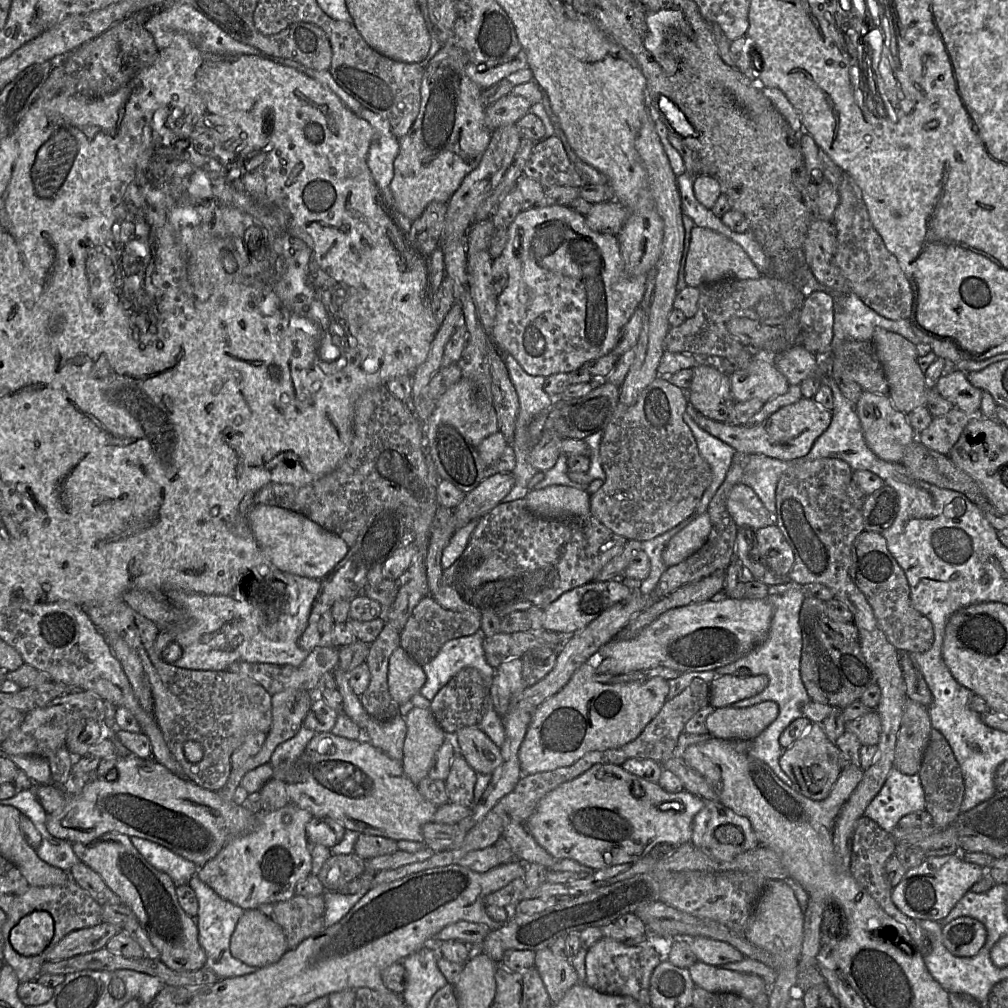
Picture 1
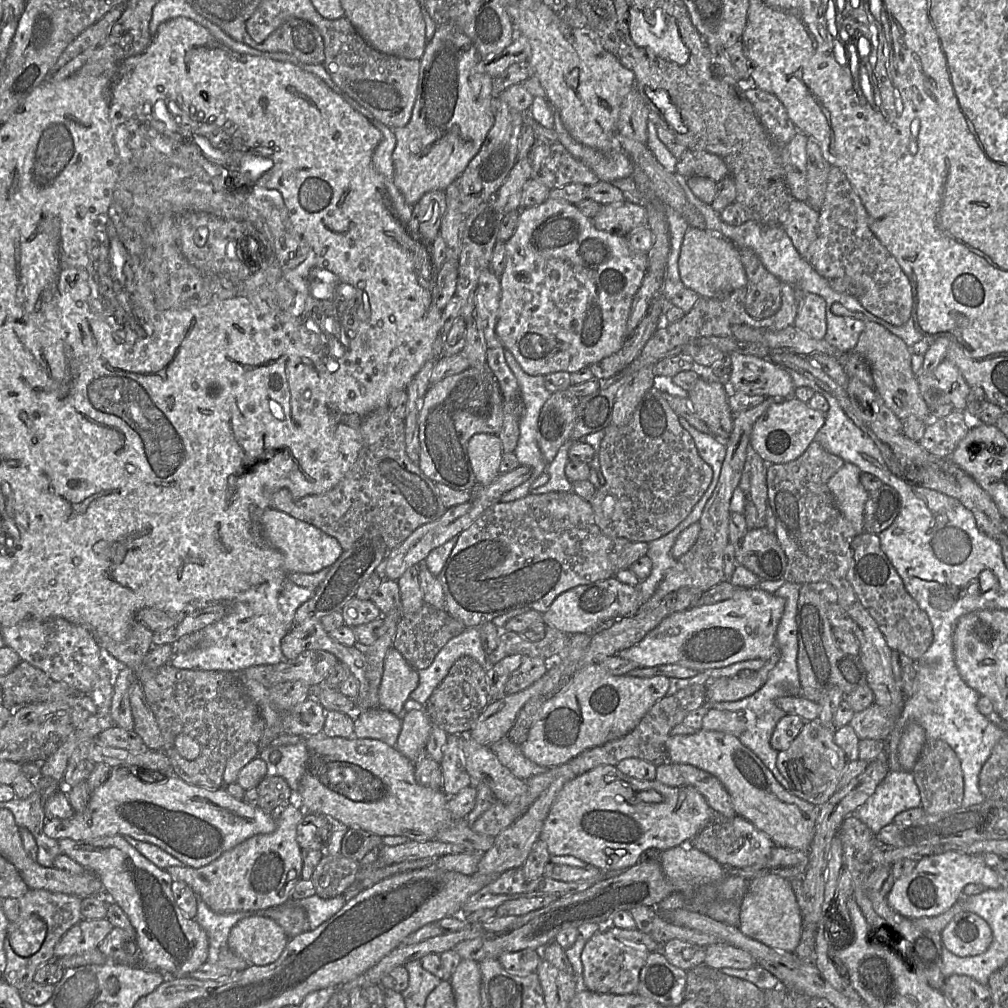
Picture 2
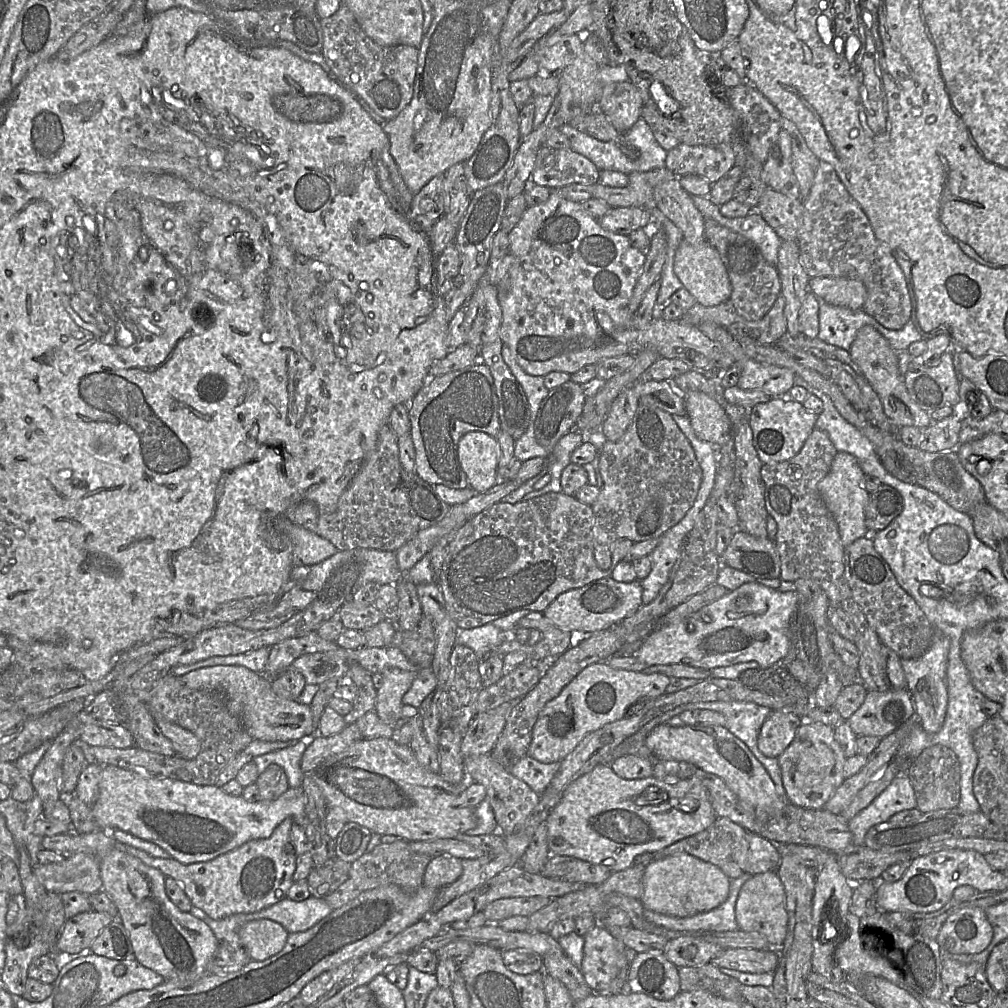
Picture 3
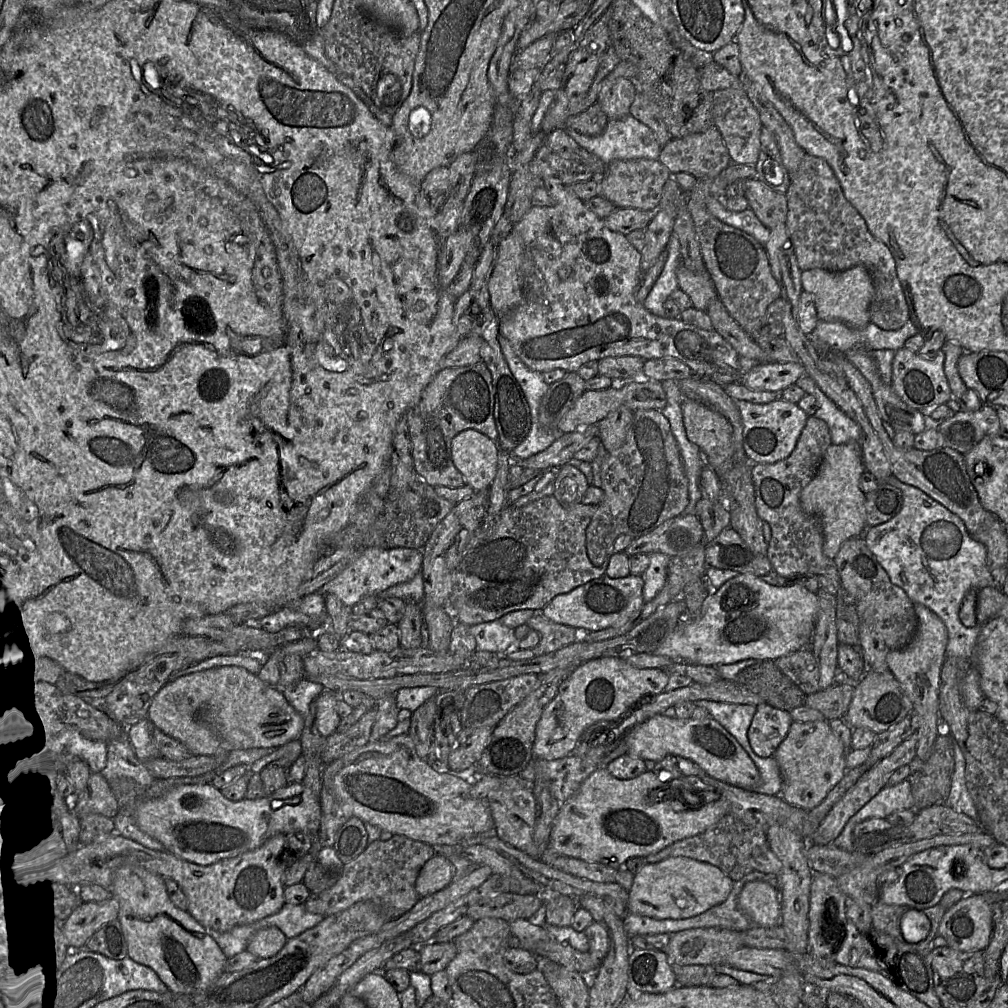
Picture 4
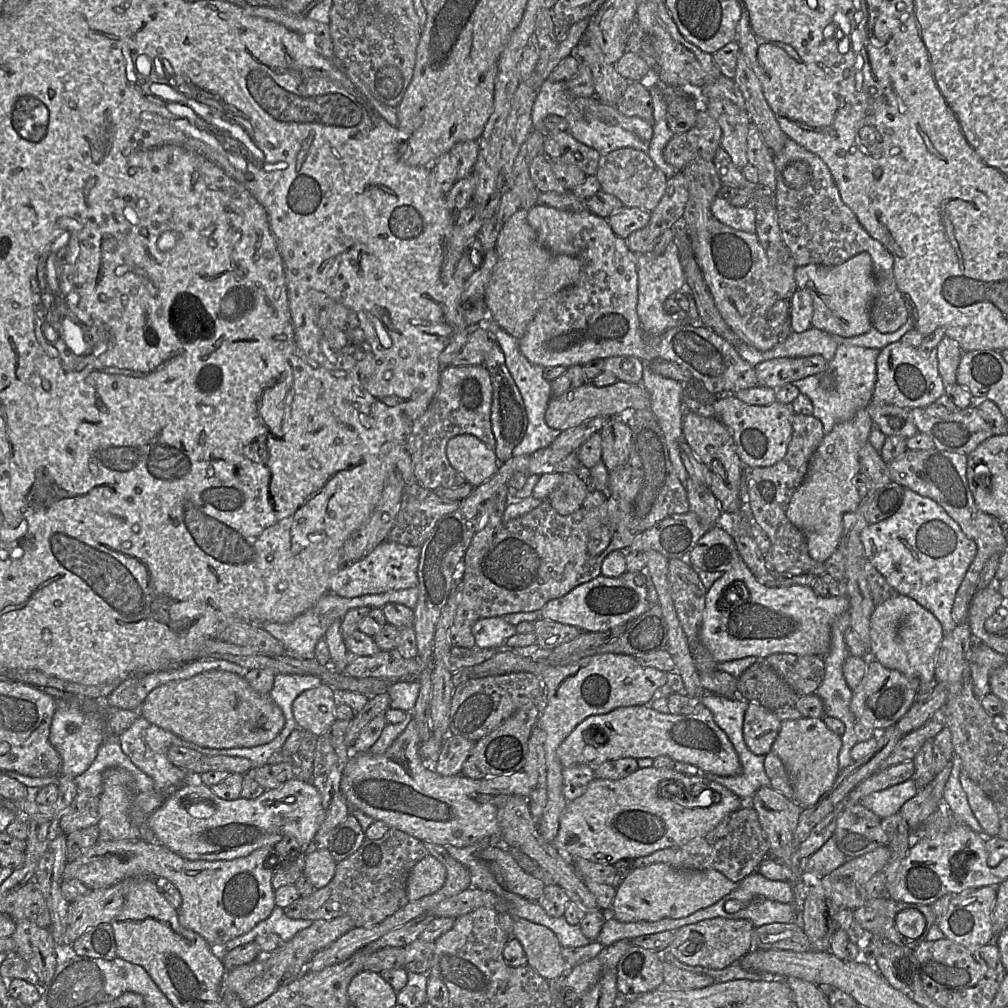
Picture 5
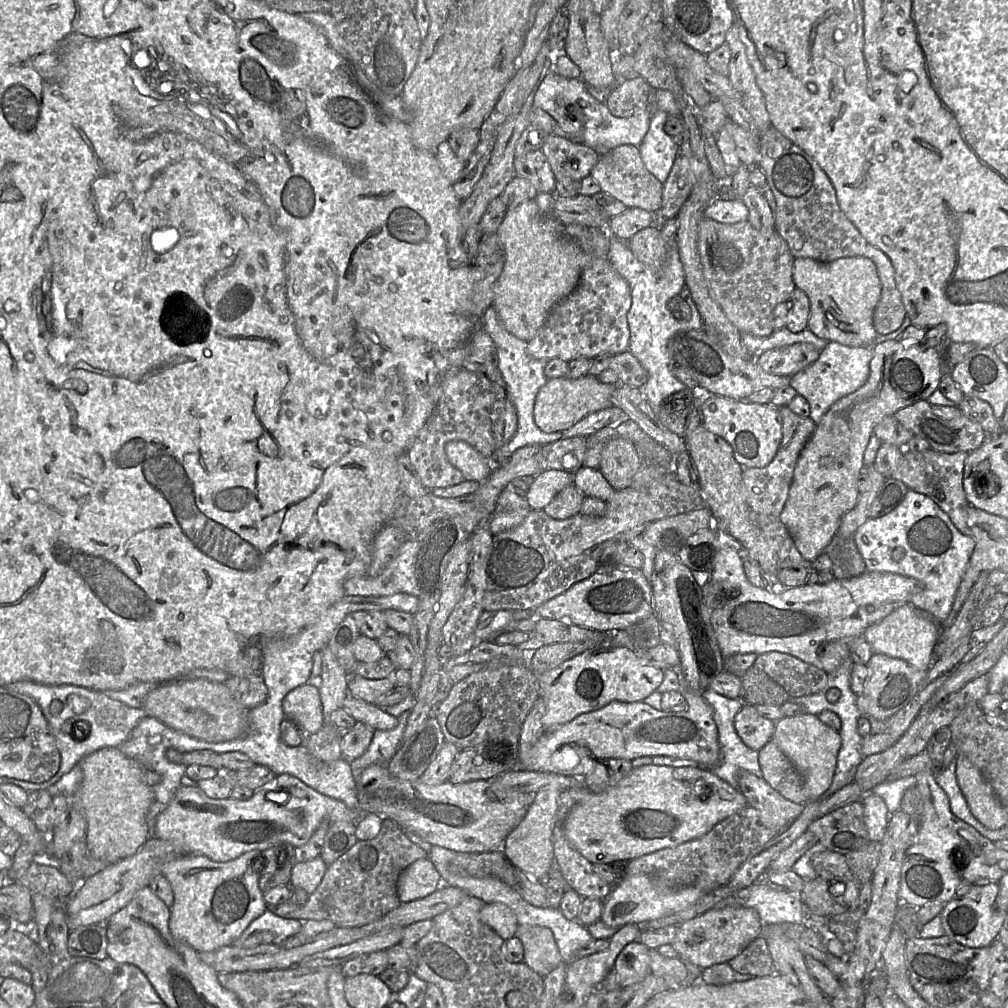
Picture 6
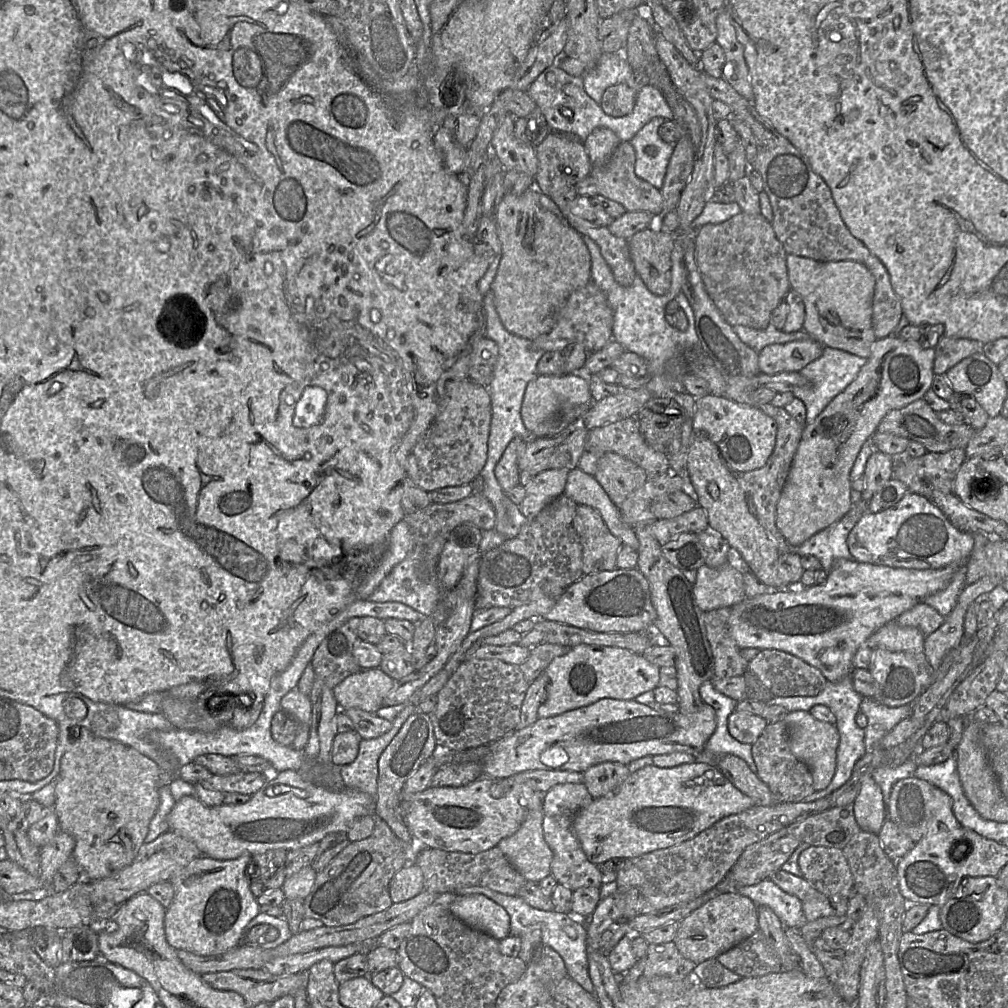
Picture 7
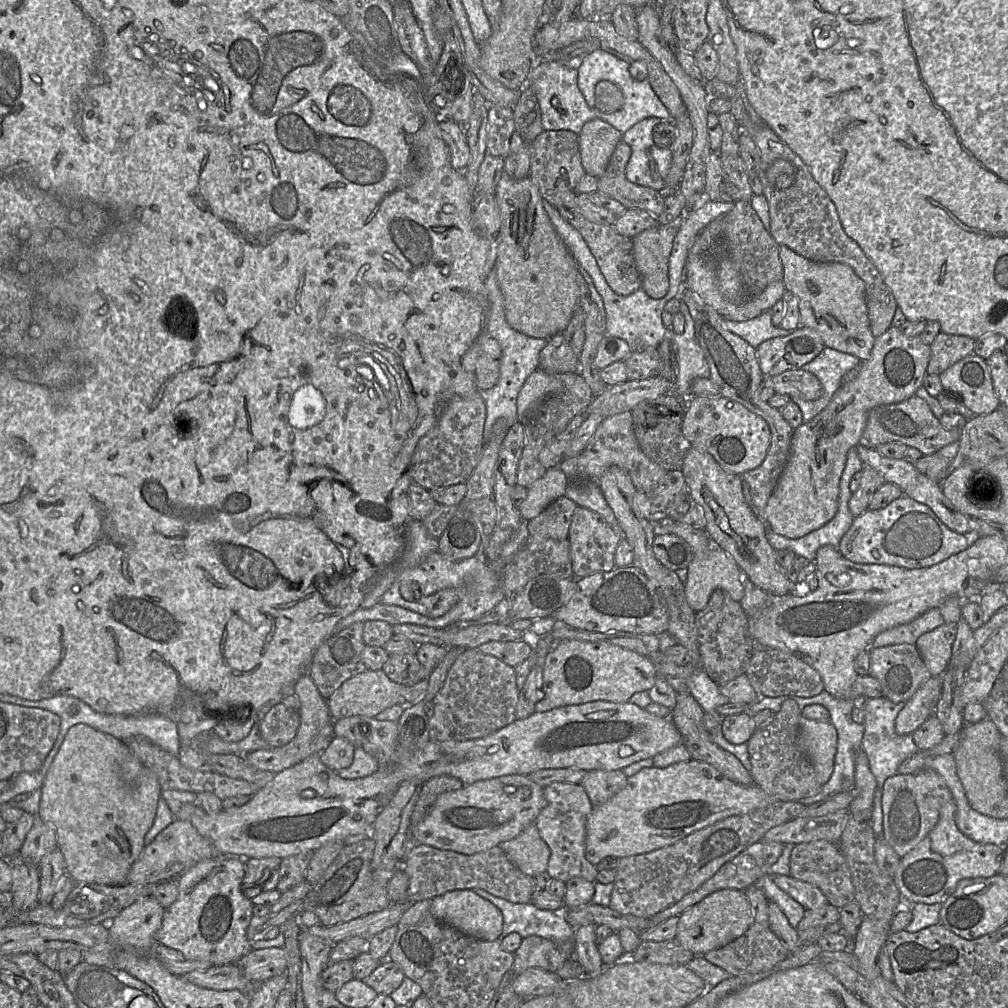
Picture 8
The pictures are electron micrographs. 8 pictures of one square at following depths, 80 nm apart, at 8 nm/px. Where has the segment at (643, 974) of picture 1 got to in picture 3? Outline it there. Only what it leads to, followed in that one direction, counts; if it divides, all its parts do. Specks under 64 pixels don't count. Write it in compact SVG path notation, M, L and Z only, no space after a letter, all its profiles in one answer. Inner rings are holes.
M596 924L584 936L580 970L595 994L609 994L609 985L623 967L629 970L632 953L608 931Z

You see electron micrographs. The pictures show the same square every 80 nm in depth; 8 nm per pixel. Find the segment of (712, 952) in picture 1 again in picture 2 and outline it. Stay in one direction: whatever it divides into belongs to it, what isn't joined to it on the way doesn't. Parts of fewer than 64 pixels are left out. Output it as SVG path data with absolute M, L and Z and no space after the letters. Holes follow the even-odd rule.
M721 942L705 947L704 964L716 970L721 968L749 969L756 965L756 962L747 951Z

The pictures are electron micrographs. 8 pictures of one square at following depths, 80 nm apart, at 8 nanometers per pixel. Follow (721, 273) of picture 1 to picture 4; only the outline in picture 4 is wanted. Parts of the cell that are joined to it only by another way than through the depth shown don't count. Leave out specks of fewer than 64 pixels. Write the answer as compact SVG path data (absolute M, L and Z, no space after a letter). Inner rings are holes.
M681 264L677 268L676 274L679 288L689 296L694 308L706 311L709 303L718 298L708 272L694 273Z

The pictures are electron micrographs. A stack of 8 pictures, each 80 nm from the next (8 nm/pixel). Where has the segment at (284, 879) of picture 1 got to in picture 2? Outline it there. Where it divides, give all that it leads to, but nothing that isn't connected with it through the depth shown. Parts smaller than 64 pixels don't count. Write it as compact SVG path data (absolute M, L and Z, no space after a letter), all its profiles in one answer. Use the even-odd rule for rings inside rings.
M290 801L277 812L272 813L275 813L276 818L276 829L272 833L250 837L203 867L173 866L165 869L166 872L170 874L173 881L189 885L198 899L216 913L262 911L285 904L290 901L291 891L301 879L302 857L301 848L296 840L296 831L306 813L296 801Z

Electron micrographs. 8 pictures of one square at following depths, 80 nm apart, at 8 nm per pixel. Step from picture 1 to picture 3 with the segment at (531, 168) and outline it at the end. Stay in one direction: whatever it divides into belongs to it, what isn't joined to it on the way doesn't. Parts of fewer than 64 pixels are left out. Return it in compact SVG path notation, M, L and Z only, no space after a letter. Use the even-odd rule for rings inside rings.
M546 145L538 151L531 175L531 182L557 190L571 184L596 185L600 180L600 170L587 157L571 149L554 149Z

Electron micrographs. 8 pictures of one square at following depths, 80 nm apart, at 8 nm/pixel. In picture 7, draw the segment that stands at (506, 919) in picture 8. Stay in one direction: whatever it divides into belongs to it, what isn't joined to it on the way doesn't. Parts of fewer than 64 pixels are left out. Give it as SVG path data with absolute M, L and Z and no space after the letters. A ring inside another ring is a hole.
M468 886L456 890L457 895L481 894L502 906L510 916L510 935L520 936L533 930L540 930L542 943L555 950L564 960L568 976L587 992L592 992L592 980L588 973L587 934L584 926L574 922L569 914L543 911L533 908L519 896L511 896L482 886Z

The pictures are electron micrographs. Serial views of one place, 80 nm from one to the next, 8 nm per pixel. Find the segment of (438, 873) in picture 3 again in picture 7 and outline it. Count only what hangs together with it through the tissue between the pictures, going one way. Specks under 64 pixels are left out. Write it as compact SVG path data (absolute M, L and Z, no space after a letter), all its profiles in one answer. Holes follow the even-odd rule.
M412 864L398 871L390 882L390 897L393 903L405 902L424 891L421 868Z

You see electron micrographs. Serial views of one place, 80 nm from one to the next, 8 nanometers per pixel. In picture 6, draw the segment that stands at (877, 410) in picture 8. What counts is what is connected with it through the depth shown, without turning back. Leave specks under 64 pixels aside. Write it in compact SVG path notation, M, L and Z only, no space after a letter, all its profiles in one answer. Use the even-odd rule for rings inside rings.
M927 400L918 401L897 411L894 417L906 429L910 430L914 434L914 437L924 439L929 443L930 449L938 452L970 453L979 448L987 440L988 436L980 424L970 420L963 414L951 420L937 417L932 412L932 407Z

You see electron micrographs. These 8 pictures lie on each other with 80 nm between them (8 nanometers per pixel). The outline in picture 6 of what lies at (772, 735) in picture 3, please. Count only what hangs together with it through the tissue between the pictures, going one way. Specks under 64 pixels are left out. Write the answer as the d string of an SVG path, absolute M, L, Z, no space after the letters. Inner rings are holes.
M745 702L735 715L734 727L743 743L758 752L771 740L775 722L763 717L754 705Z

